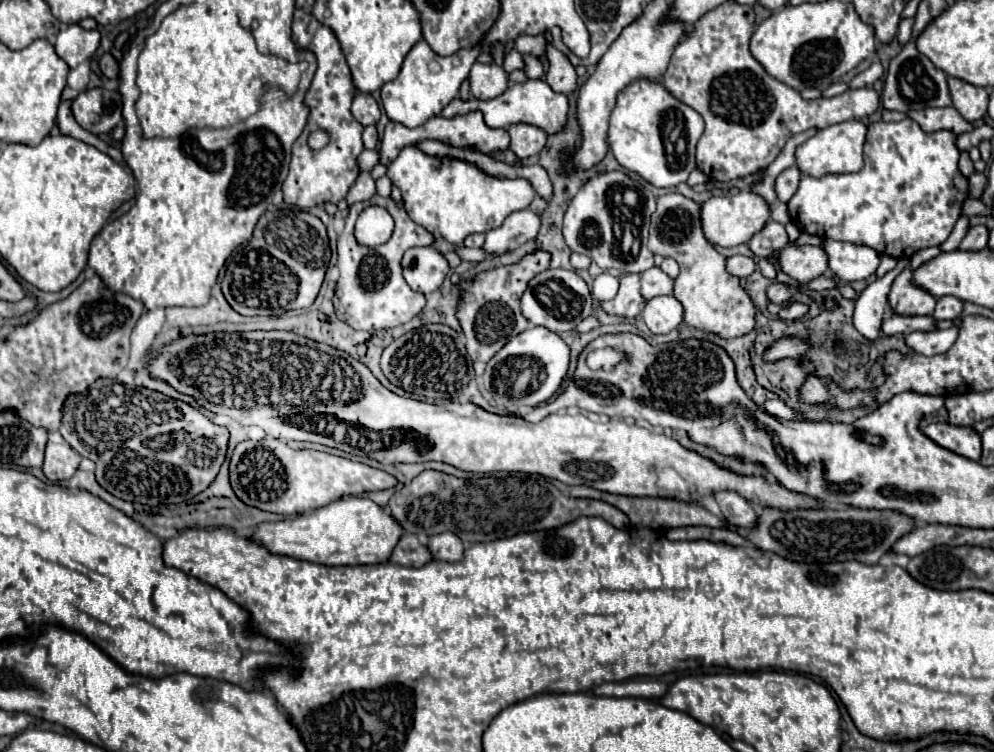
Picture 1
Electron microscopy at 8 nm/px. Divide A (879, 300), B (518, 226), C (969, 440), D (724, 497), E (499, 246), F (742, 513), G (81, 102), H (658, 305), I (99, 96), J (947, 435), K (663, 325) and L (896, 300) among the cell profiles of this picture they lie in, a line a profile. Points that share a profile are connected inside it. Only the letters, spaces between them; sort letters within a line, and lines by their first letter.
A
B E
C J
D F
G I
H K
L

